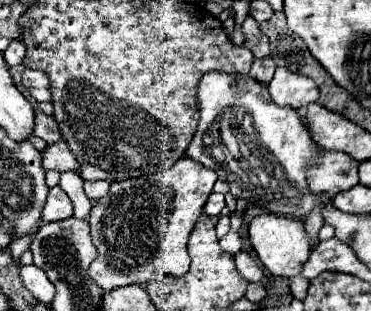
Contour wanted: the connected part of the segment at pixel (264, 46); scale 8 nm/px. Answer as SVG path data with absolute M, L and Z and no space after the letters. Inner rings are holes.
M248 17L248 19L244 21L242 29L244 29L244 35L246 35L246 43L244 43L244 45L254 53L254 57L256 57L256 59L270 57L268 39L266 39L266 35L262 35L262 33L260 33L258 23L256 23L254 19L250 19L250 17Z

